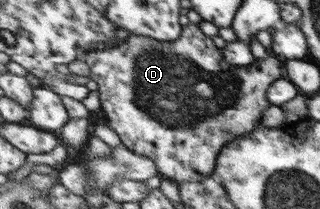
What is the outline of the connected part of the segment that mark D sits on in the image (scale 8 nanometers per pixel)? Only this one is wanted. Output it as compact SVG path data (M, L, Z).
M194 23L184 27L182 36L174 42L160 42L154 38L132 34L125 41L120 41L120 43L112 47L110 46L110 49L88 52L83 59L90 65L91 74L88 77L96 82L99 87L101 111L106 125L120 137L122 143L129 147L133 153L152 159L154 166L158 166L158 170L161 171L160 176L169 177L177 181L178 184L185 183L185 181L204 181L207 179L209 175L215 173L217 159L220 151L225 147L225 143L255 131L257 122L263 119L265 111L271 106L270 99L268 99L268 90L271 89L274 82L282 78L282 65L284 65L284 61L277 55L274 55L272 51L268 53L268 58L255 60L250 66L230 65L228 61L224 60L224 49L218 49L216 41L212 41L210 37L207 37L203 33L203 29L200 29L200 25L194 25Z

